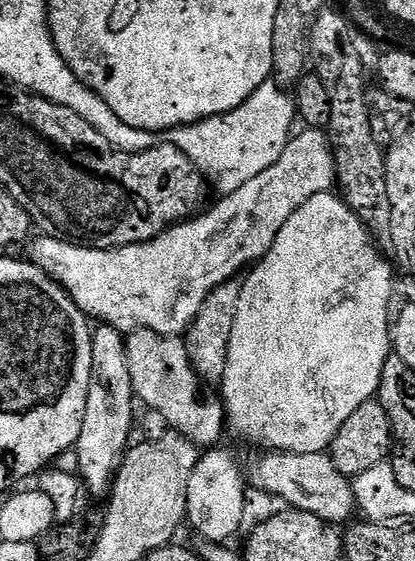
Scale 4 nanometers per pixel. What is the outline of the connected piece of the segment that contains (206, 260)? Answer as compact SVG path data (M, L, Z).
M303 128L300 131L288 142L285 152L281 152L281 160L277 160L273 168L249 180L249 184L237 188L237 192L223 194L216 206L208 205L194 218L170 226L153 240L129 244L116 250L98 250L56 238L35 236L26 243L26 261L41 268L58 282L83 309L88 319L98 320L124 332L141 329L170 338L186 335L207 297L221 284L238 279L244 271L260 262L269 248L273 248L277 232L285 228L285 220L289 220L289 216L293 216L293 212L297 212L305 200L313 200L313 196L336 189L335 148L330 137L319 128Z

